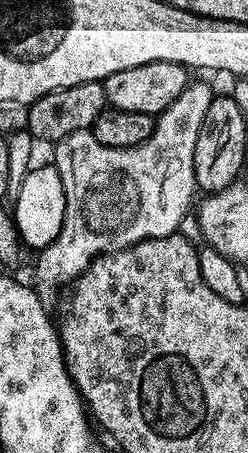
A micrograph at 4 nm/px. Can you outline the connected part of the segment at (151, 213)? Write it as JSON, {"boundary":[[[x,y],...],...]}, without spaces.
{"boundary":[[[190,82],[177,100],[156,116],[151,137],[134,147],[103,145],[95,141],[92,130],[56,140],[51,163],[63,177],[67,209],[59,237],[36,256],[35,290],[42,300],[50,301],[60,287],[68,288],[97,256],[145,239],[162,239],[180,228],[177,226],[195,203],[195,141],[199,141],[199,125],[203,125],[207,105],[214,97],[215,91],[207,84]]]}

